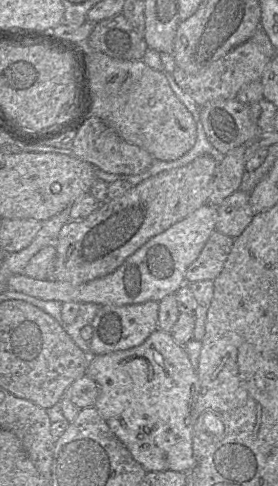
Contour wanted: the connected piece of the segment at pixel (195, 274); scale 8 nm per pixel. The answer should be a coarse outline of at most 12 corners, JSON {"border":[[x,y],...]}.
{"border":[[214,231],[188,267],[185,283],[216,279],[232,237]]}

